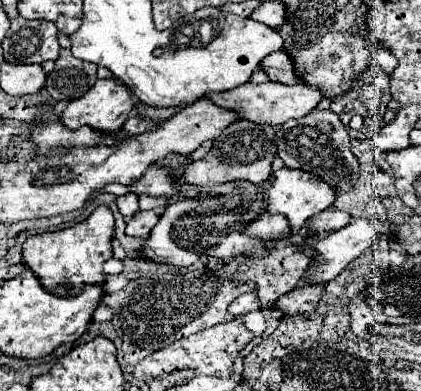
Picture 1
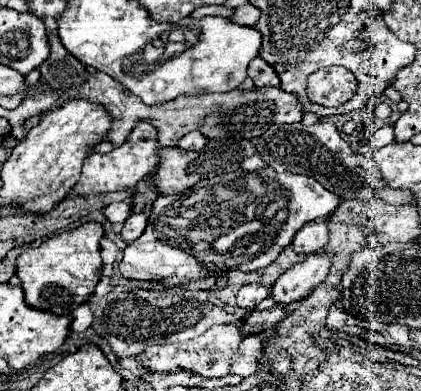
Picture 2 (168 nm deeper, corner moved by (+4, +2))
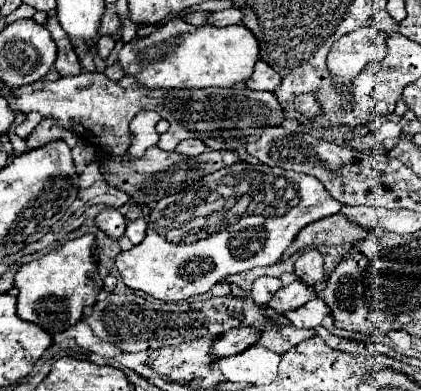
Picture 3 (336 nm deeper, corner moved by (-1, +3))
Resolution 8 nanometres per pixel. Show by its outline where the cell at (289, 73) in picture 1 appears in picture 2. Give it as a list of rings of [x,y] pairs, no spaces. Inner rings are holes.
[[[254,58],[248,66],[248,76],[254,80],[254,84],[258,88],[262,86],[280,86],[280,78],[276,76],[276,72],[272,72],[272,66],[264,64],[264,60]]]

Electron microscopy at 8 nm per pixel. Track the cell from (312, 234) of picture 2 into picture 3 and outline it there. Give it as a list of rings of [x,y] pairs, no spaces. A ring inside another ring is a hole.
[[[305,247],[305,251],[301,251],[295,261],[295,275],[309,285],[323,281],[323,255],[317,247]]]

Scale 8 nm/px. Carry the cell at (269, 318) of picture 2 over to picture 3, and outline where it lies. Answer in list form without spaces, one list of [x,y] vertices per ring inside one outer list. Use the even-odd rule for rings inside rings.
[[[235,327],[233,331],[227,331],[215,339],[213,355],[223,359],[235,353],[241,353],[253,343],[257,343],[259,337],[261,337],[261,331],[257,331],[255,327]]]

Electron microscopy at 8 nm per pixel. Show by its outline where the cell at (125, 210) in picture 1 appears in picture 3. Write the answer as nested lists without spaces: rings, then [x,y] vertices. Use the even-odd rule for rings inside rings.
[[[113,207],[101,211],[101,213],[95,217],[95,223],[97,223],[109,237],[113,237],[113,239],[123,237],[125,225],[127,225],[127,221],[125,221],[125,217],[119,213],[119,209],[113,209]]]

